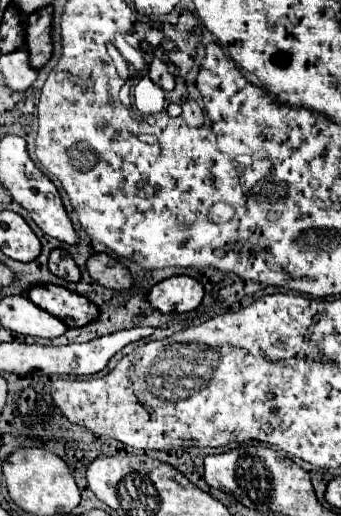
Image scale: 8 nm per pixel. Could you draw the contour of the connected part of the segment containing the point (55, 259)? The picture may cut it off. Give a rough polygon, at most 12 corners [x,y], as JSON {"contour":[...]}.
{"contour":[[55,248],[49,256],[49,270],[67,282],[79,282],[71,254]]}

